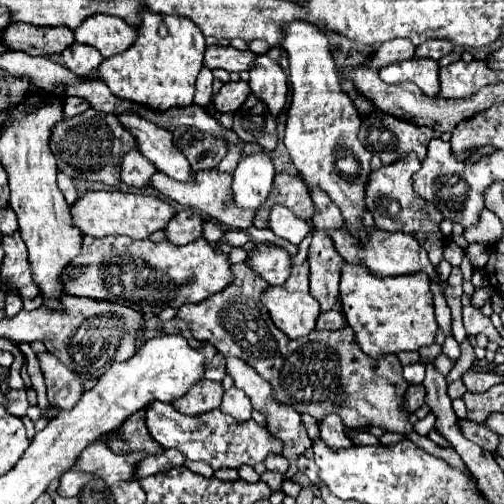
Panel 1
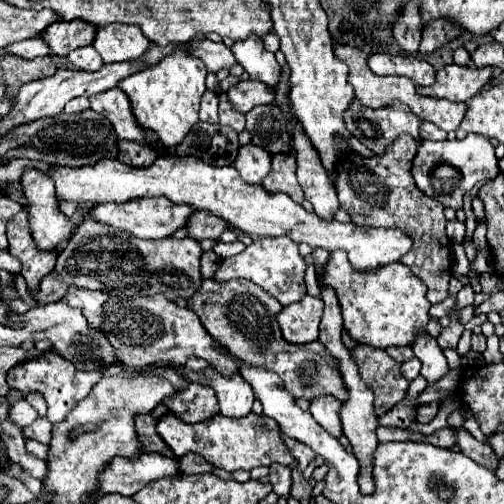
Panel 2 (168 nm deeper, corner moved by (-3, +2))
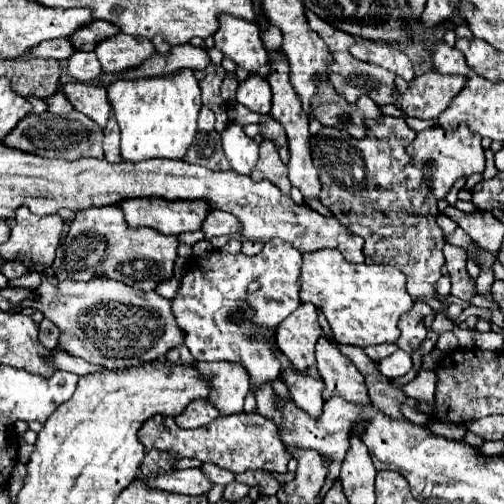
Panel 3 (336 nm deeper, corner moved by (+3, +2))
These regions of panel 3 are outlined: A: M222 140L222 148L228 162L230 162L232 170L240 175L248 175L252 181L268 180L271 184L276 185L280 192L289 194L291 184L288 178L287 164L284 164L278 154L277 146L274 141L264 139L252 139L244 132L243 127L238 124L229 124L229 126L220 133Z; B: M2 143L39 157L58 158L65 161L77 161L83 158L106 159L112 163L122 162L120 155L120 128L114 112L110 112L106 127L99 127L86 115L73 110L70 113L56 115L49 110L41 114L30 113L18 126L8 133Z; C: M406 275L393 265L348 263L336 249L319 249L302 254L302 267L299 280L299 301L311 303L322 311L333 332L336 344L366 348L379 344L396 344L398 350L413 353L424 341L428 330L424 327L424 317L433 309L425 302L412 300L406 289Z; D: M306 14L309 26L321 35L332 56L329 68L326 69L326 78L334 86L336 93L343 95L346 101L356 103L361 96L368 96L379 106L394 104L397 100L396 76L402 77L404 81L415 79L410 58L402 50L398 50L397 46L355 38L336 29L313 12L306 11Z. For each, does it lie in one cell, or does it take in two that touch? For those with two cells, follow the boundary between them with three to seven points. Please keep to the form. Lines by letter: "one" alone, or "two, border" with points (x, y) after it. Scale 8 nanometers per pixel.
A: two, border (259, 141), (258, 158), (249, 172), (250, 175)
B: two, border (103, 128), (102, 150), (105, 158)
C: two, border (414, 302), (397, 322), (400, 332), (394, 341), (395, 343)
D: two, border (357, 38), (347, 49), (355, 58), (378, 64), (396, 75)

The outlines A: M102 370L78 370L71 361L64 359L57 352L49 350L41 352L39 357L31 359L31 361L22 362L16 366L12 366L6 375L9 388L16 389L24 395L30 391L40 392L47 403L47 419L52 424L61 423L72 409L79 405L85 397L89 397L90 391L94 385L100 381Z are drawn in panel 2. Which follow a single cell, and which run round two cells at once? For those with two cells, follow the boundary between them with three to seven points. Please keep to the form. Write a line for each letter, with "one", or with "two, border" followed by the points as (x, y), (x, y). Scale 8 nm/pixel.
A: one

